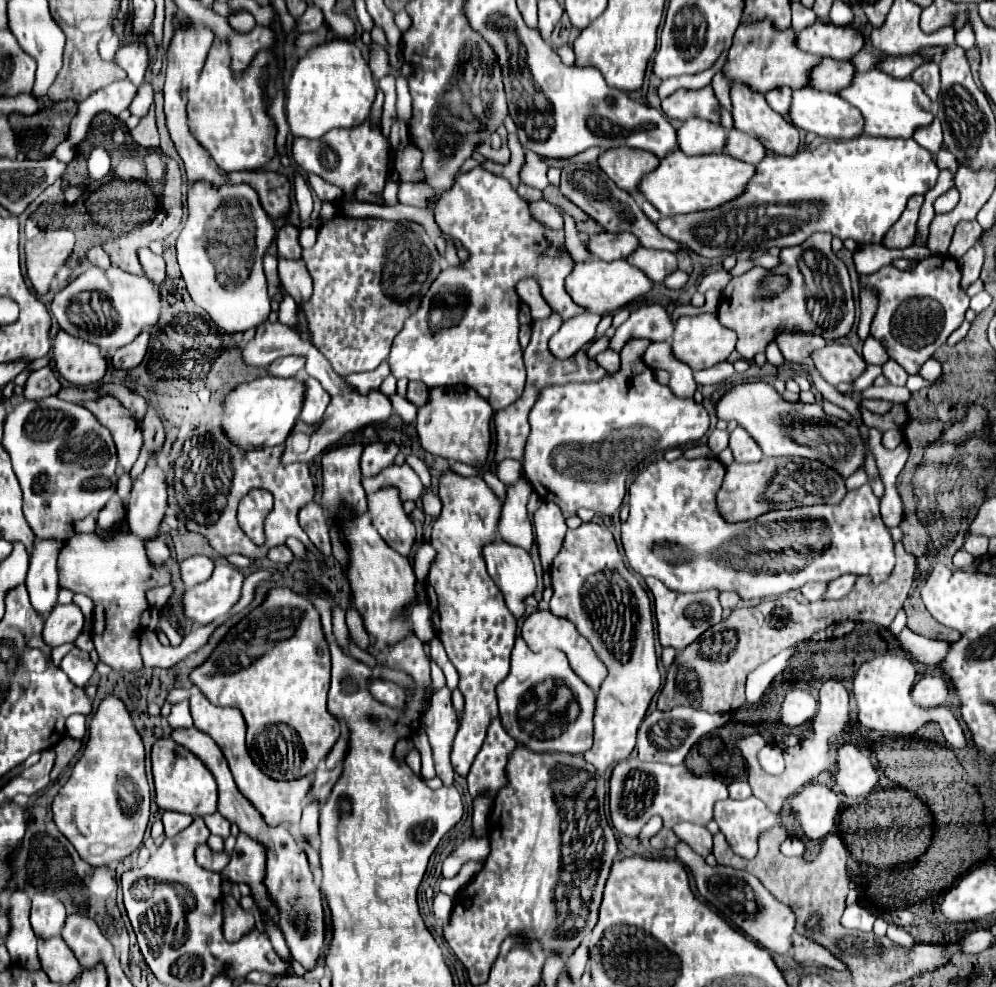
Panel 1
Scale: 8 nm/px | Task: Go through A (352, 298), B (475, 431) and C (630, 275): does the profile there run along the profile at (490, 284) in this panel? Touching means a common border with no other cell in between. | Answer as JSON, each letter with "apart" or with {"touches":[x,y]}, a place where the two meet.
{"A":{"touches":[403,323]},"B":{"touches":[467,387]},"C":{"touches":[569,293]}}

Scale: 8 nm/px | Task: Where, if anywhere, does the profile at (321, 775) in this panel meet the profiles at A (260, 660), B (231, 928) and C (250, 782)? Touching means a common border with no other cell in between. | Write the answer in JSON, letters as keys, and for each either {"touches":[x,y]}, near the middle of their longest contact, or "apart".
{"A":{"touches":[316,769]},"B":"apart","C":{"touches":[311,786]}}

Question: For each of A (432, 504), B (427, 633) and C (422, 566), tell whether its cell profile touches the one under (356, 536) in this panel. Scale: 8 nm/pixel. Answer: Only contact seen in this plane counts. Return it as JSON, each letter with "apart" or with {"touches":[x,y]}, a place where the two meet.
{"A":"apart","B":{"touches":[412,625]},"C":{"touches":[413,569]}}

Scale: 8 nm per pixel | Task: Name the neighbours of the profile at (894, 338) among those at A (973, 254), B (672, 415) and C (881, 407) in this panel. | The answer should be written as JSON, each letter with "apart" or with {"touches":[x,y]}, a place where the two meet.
{"A":{"touches":[962,275]},"B":"apart","C":"apart"}

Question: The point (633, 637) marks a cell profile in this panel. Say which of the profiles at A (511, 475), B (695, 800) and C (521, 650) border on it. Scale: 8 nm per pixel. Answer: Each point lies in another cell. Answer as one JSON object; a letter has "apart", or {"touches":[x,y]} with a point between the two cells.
{"A":"apart","B":{"touches":[617,762]},"C":{"touches":[592,724]}}

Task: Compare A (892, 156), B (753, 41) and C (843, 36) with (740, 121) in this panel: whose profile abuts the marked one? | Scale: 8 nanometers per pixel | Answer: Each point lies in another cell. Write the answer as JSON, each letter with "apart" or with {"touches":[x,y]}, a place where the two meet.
{"A":{"touches":[782,155]},"B":{"touches":[747,84]},"C":"apart"}

